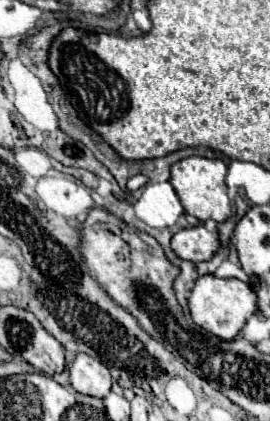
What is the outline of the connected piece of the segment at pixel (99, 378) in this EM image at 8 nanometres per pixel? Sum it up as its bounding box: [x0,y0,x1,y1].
[68,354,110,398]

